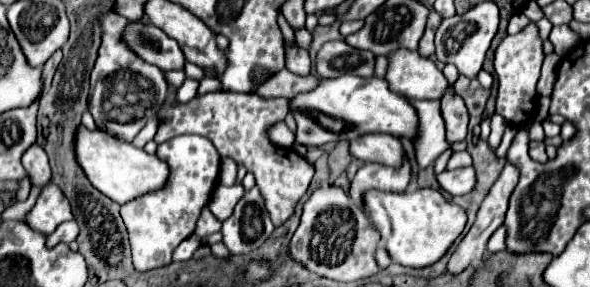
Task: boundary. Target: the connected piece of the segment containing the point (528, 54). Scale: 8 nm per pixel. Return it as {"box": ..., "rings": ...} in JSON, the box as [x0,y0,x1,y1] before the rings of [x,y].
{"box":[495,21,545,129],"rings":[[[533,21],[517,35],[507,35],[495,51],[495,73],[497,73],[497,81],[499,81],[499,95],[497,95],[495,113],[503,115],[507,119],[507,123],[517,127],[517,129],[527,119],[531,119],[535,113],[533,111],[537,105],[535,85],[537,85],[539,75],[541,75],[543,59],[545,59],[543,39],[539,37],[539,29]]]}

